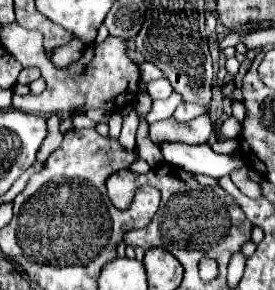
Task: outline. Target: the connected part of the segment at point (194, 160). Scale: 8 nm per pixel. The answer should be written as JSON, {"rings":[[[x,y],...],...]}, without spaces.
{"rings":[[[161,142],[157,146],[167,164],[183,168],[187,172],[195,172],[195,174],[221,178],[221,176],[227,176],[231,170],[245,166],[245,162],[241,158],[215,154],[209,148],[209,144],[189,146],[189,144],[181,144],[181,142]]]}

